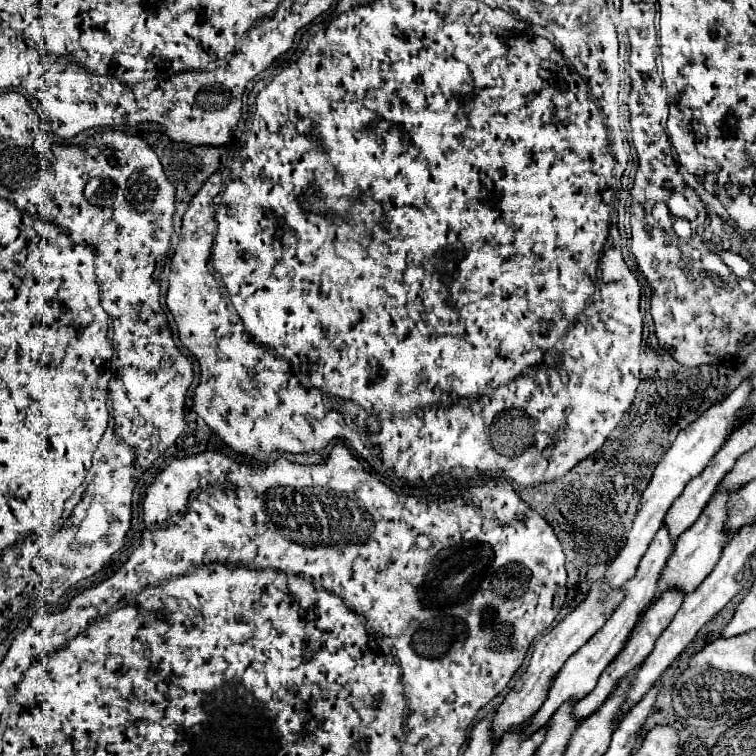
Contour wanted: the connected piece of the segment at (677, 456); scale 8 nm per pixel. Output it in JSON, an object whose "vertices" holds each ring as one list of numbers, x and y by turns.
{"vertices":[[743,382,735,392,731,392,721,404,711,406,709,410,705,410,691,426,687,426,685,430,681,430,675,438,675,442,671,444,671,448,667,450,667,454,663,456,663,460,657,464,653,478,649,482,649,486,645,488,641,502,639,502,639,510,637,516,633,520,633,528,629,530,627,542,621,548,621,552,617,554,617,558,609,564,605,576,603,576,603,584,607,584,609,588,621,588,627,580,631,580,635,576,637,564,643,556,643,552,647,550,647,546,651,544,653,536,657,534,657,530,663,526,663,518,671,506,671,502,683,492,683,488,687,486,687,482,695,476,699,476,705,466,709,464,709,460,719,452,719,448,725,444,725,440,731,436,731,432,735,430,737,422,735,414,743,408,743,404,747,402,751,394,751,382]]}

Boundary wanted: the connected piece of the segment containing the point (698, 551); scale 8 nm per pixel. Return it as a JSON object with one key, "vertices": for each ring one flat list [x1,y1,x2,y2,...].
{"vertices":[[717,492,711,502,705,506,703,514,699,516,699,520,695,522,695,526,691,526,691,530,685,530,677,544,675,544,675,554,671,556,671,562,667,562,667,570,663,570,663,578,659,578,659,594,663,594,663,590,667,590,667,586,679,586,681,590,685,590,685,594,695,592,699,588,699,584,711,574,711,570,715,568,721,550,727,542,727,534,725,534,725,520,727,520,727,500,729,500,729,492]]}

